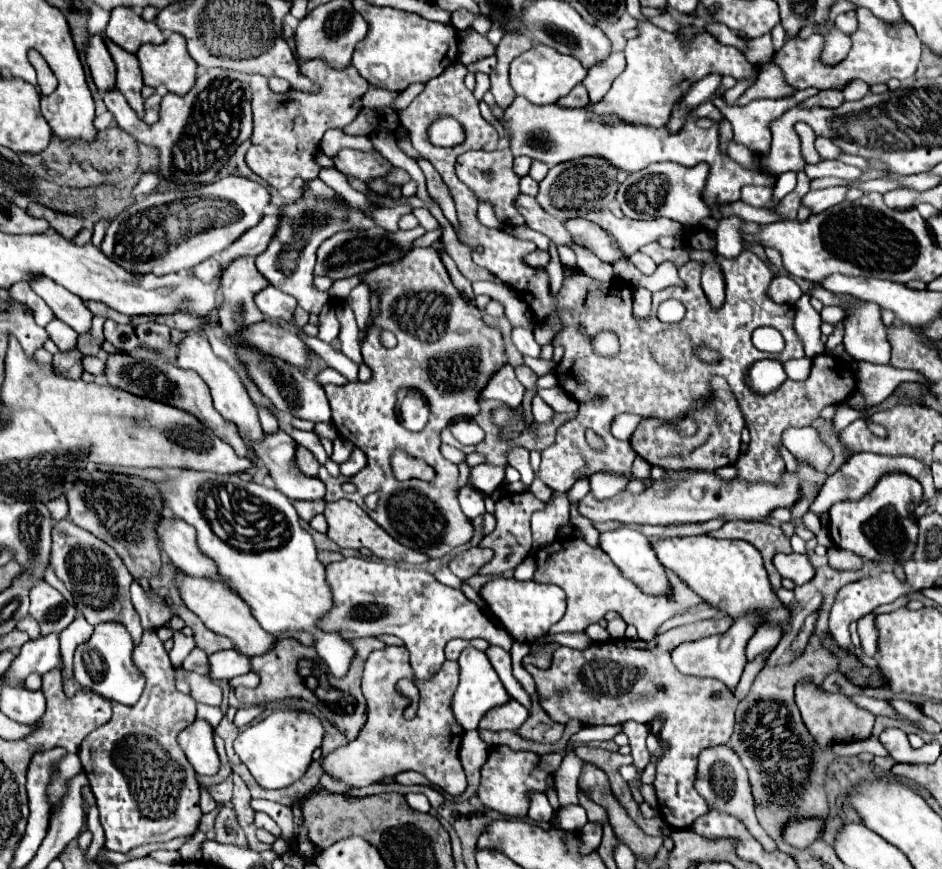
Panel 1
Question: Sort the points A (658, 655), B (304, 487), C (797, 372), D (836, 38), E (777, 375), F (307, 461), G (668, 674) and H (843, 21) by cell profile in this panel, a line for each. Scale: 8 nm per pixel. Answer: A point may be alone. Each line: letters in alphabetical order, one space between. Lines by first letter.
A G
B
C
D
E
F
H

